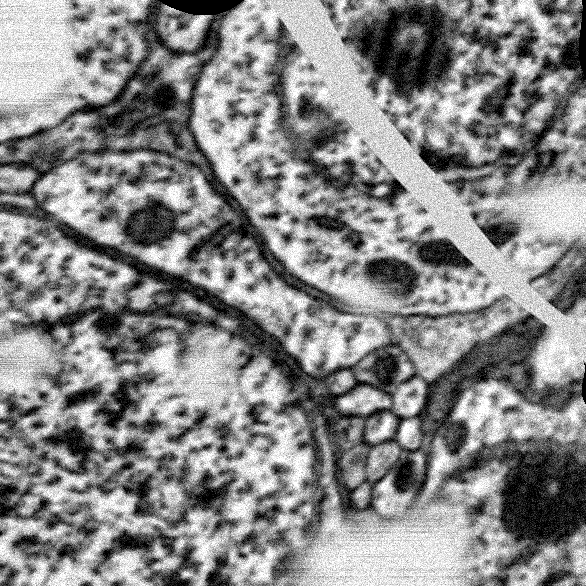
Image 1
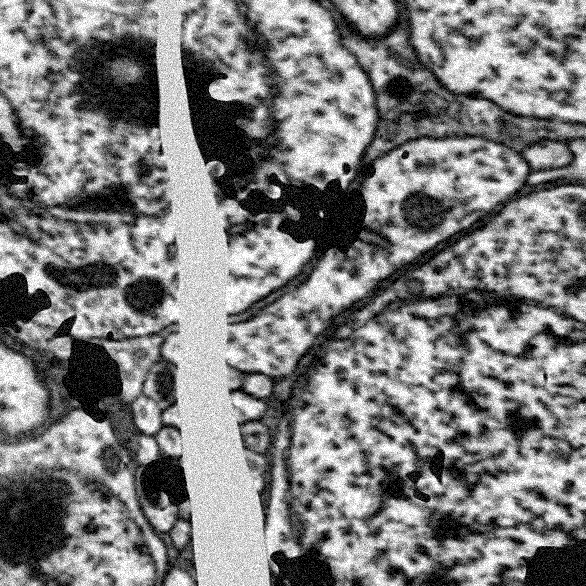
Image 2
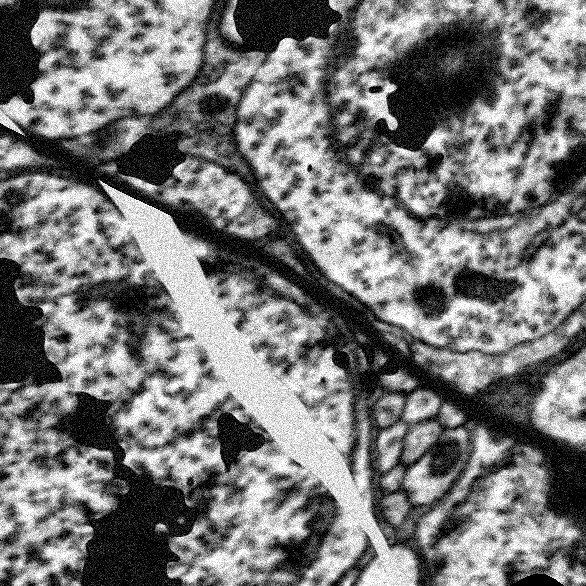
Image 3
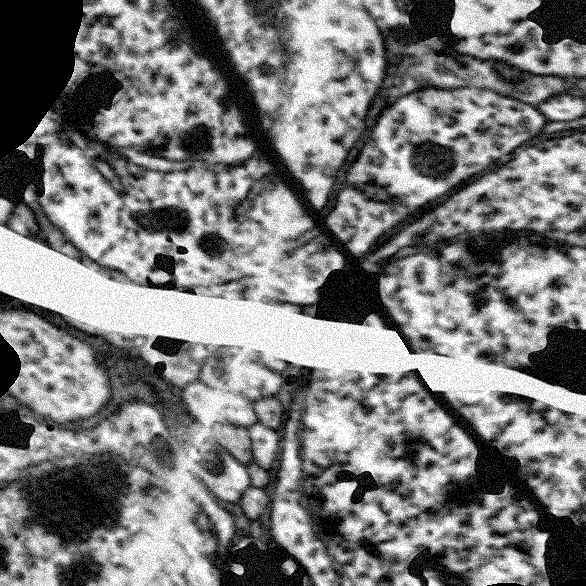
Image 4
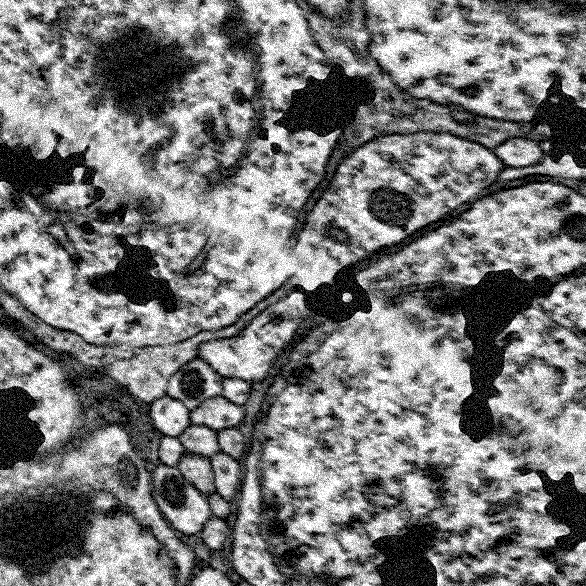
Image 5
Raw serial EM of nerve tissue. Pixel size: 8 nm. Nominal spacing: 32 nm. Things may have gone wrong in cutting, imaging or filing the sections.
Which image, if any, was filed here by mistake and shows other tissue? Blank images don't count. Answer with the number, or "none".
none

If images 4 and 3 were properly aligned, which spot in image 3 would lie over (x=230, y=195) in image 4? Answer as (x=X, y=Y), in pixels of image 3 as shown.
(x=421, y=249)

